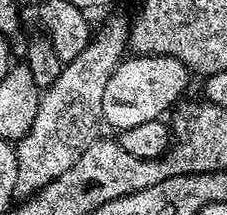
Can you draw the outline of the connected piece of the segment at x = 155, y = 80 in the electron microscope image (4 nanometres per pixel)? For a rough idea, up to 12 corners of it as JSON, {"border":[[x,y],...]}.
{"border":[[177,56],[120,60],[102,119],[115,130],[160,119],[189,69]]}

